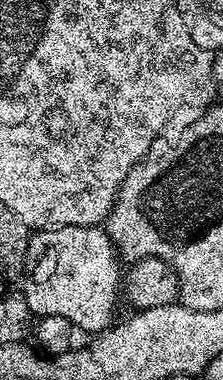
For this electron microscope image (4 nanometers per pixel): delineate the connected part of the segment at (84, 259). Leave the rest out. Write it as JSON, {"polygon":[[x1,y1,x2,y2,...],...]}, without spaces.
{"polygon":[[57,227,40,229,32,232,27,238,26,276,22,278,21,296,25,299,27,310,36,318,49,315,61,315,69,319,76,330,86,335,98,335,104,329,110,329,115,317,115,304,121,301,121,258,115,252,115,245,107,233,99,227]]}

